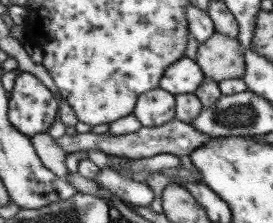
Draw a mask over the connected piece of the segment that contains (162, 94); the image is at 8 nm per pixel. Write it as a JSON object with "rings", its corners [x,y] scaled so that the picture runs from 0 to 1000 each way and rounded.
{"rings":[[[582,386],[527,413],[502,448],[487,516],[520,570],[564,570],[641,529],[645,426]]]}

